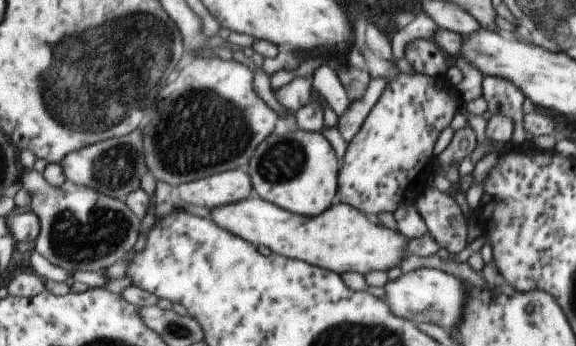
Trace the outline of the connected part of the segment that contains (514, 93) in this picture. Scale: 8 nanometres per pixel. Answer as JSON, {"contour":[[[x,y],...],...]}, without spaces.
{"contour":[[[486,75],[482,82],[483,97],[487,103],[487,115],[506,115],[513,118],[515,128],[513,145],[522,148],[526,142],[526,130],[523,126],[524,112],[522,103],[526,101],[524,93],[508,79]]]}

